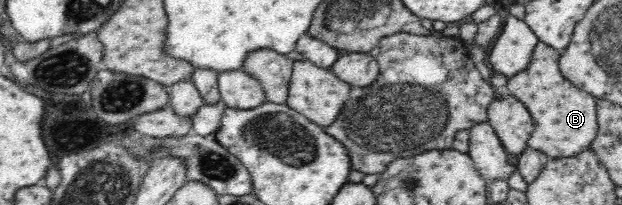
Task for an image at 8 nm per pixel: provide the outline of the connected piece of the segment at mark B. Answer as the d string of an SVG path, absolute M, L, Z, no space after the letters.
M538 42L532 52L528 68L517 72L506 82L506 92L524 103L534 118L534 134L530 135L527 146L547 154L550 160L572 158L588 150L596 138L596 102L588 92L574 88L562 76L559 69L561 51Z

